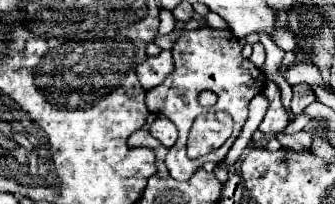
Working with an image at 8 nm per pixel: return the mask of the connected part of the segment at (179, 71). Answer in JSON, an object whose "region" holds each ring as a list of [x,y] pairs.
{"region":[[[197,28],[197,30],[185,32],[175,42],[171,54],[173,54],[173,60],[175,60],[177,68],[167,76],[167,80],[163,80],[163,84],[151,88],[147,92],[145,100],[147,100],[149,112],[163,114],[177,126],[179,138],[177,138],[177,144],[173,144],[169,148],[169,154],[165,158],[165,166],[175,180],[187,180],[187,178],[191,178],[191,174],[195,170],[191,158],[185,154],[187,134],[189,134],[193,118],[197,118],[205,110],[205,108],[199,106],[197,94],[201,90],[213,90],[217,94],[219,100],[214,105],[214,109],[216,111],[216,108],[221,108],[223,112],[229,112],[233,116],[233,122],[235,122],[233,138],[237,138],[237,134],[241,132],[241,128],[247,120],[247,104],[251,102],[251,98],[255,94],[261,92],[263,82],[267,78],[263,76],[263,72],[251,60],[245,60],[241,56],[239,40],[231,34],[231,30]]]}

